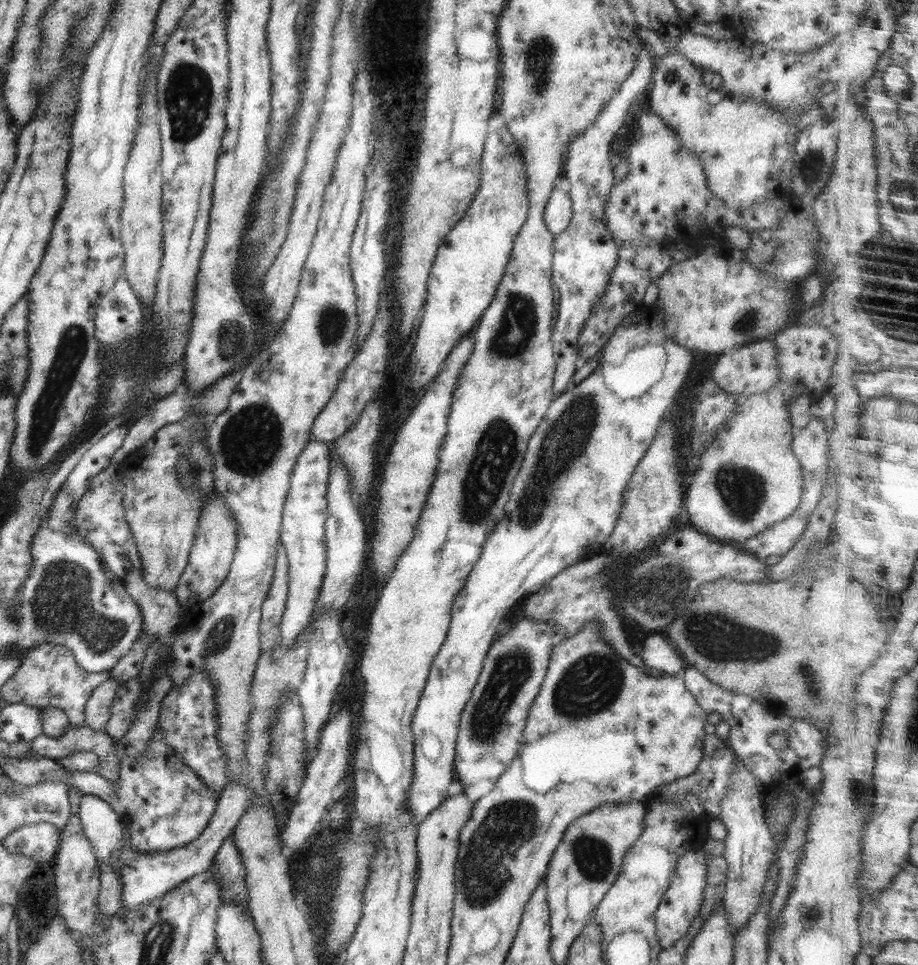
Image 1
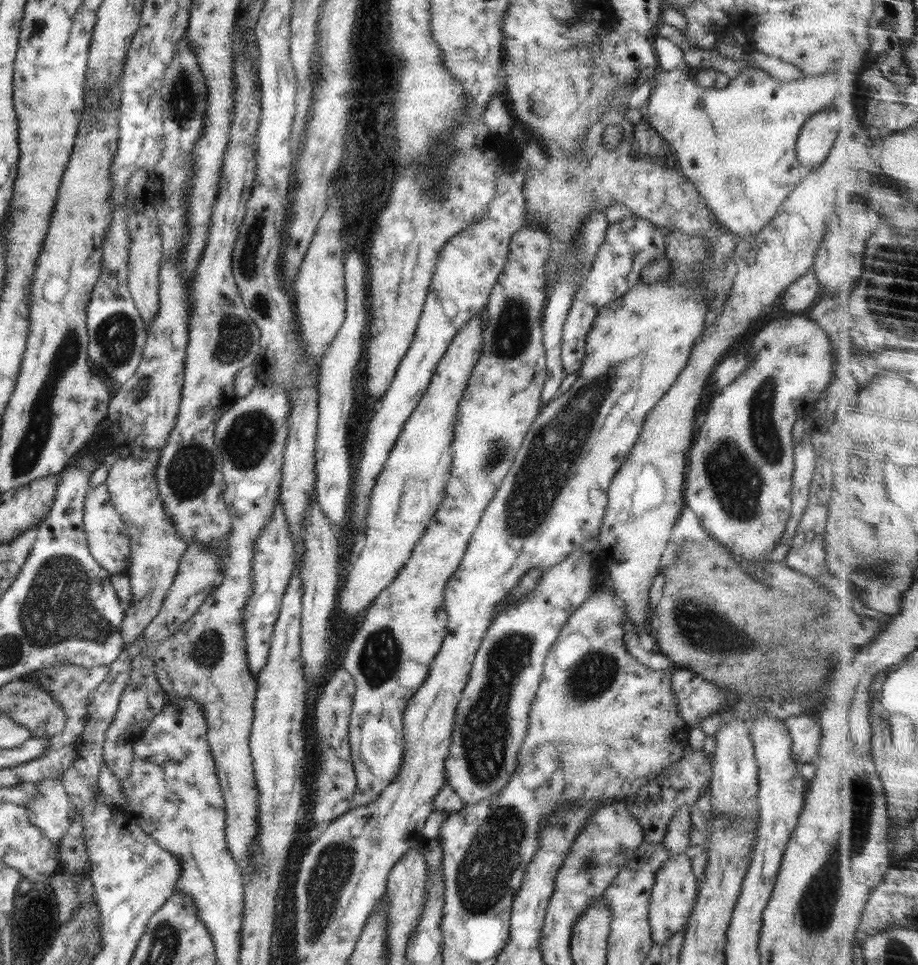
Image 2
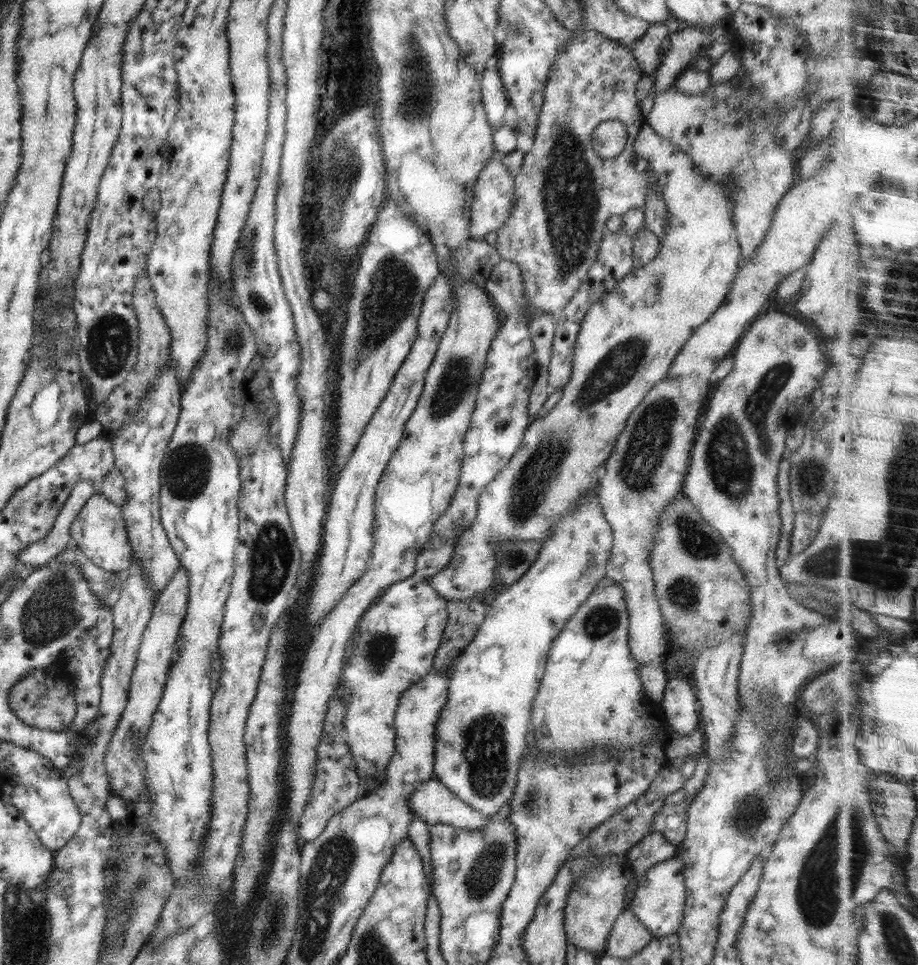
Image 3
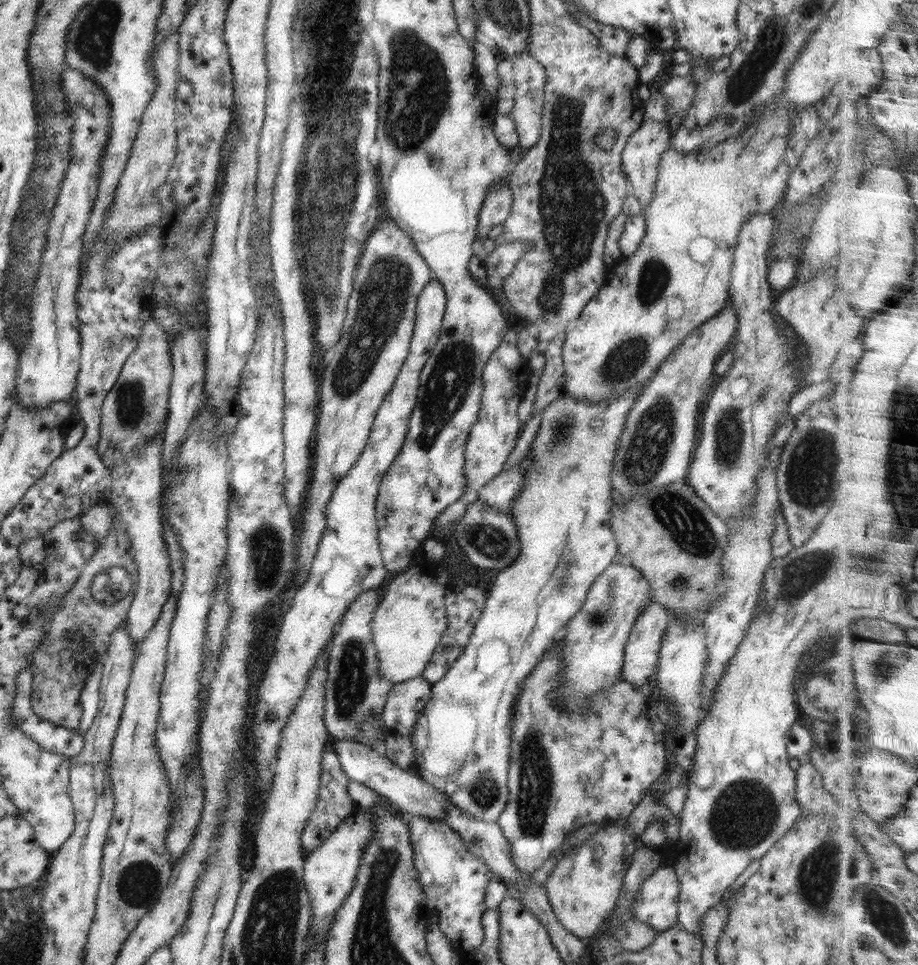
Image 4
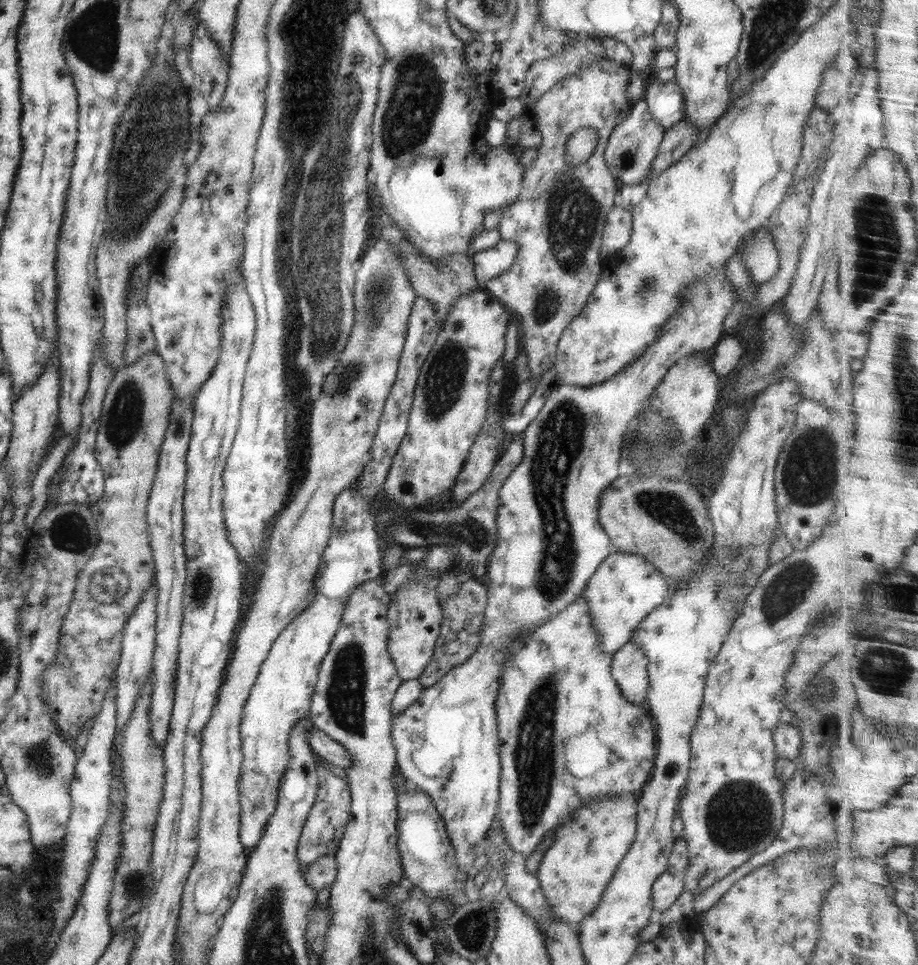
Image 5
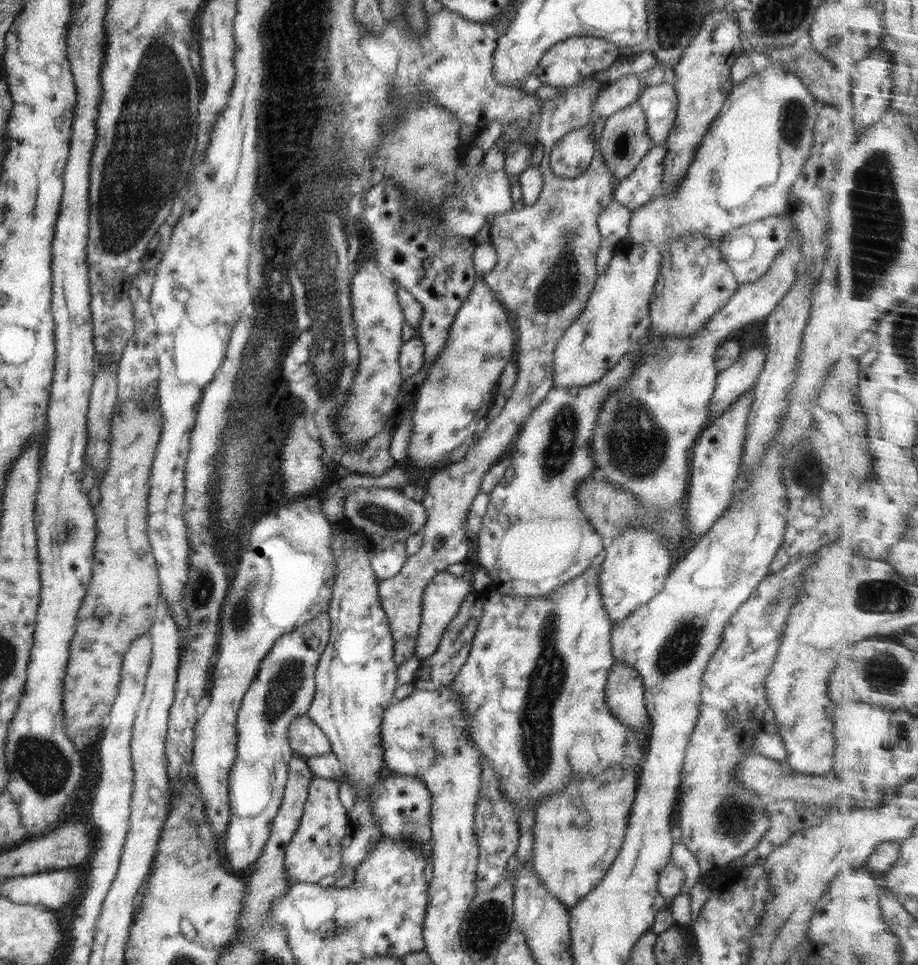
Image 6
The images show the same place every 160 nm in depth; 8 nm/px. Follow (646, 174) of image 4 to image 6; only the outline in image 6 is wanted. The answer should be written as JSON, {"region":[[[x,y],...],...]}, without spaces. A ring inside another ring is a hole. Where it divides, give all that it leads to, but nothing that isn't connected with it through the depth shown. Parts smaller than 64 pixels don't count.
{"region":[[[638,102],[611,114],[603,126],[601,137],[598,139],[598,155],[603,157],[604,164],[616,180],[626,178],[642,157],[650,150],[651,140],[647,133],[647,122],[644,111]]]}

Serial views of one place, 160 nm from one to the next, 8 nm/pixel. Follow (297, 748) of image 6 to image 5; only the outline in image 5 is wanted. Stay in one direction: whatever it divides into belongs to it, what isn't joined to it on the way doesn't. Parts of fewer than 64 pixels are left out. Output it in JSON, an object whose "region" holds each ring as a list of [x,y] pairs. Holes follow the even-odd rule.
{"region":[[[312,729],[307,734],[307,741],[313,750],[313,754],[319,759],[334,764],[334,766],[339,766],[346,772],[349,771],[353,758],[351,758],[351,754],[345,746],[318,729]]]}

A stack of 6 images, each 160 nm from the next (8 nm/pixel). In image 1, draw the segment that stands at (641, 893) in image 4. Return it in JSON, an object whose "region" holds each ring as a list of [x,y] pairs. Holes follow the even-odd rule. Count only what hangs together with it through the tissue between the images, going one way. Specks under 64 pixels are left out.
{"region":[[[703,849],[697,852],[690,850],[684,852],[677,860],[674,872],[669,878],[670,884],[662,895],[655,914],[658,942],[663,947],[672,946],[680,937],[684,936],[684,933],[687,933],[694,920],[700,920],[704,887],[706,886],[706,881],[708,881],[708,855]]]}

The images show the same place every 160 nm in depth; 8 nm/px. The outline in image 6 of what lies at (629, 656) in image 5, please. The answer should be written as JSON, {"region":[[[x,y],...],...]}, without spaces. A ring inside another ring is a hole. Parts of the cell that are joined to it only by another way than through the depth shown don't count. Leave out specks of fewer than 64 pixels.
{"region":[[[621,661],[610,668],[605,686],[605,699],[609,711],[635,732],[646,735],[649,714],[645,706],[642,677],[638,671]]]}

